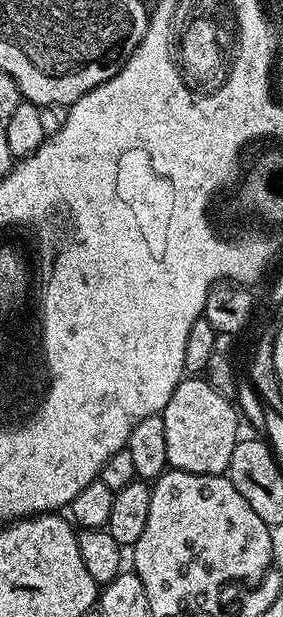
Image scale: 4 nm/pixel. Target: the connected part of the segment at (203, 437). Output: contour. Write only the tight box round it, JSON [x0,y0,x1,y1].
[160,378,240,475]

